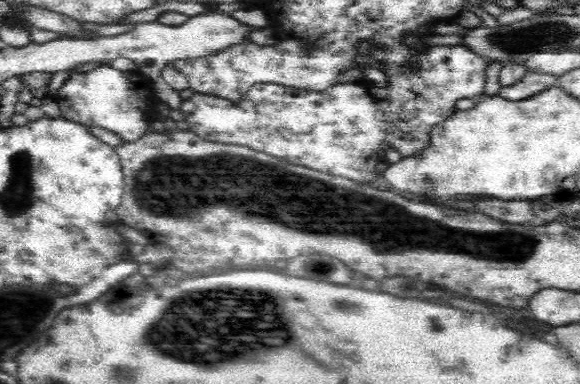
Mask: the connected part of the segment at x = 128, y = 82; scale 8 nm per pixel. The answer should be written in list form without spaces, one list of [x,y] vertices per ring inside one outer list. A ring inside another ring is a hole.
[[[109,65],[99,66],[88,72],[71,74],[58,89],[55,97],[61,117],[84,123],[86,126],[103,127],[132,142],[149,132],[154,121],[153,108],[158,103],[151,82],[135,71],[120,71]]]

